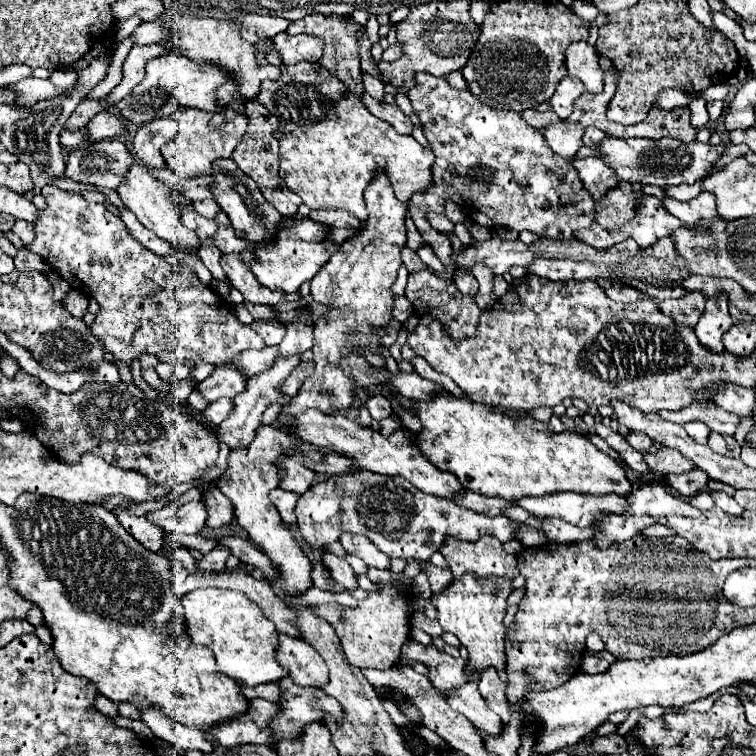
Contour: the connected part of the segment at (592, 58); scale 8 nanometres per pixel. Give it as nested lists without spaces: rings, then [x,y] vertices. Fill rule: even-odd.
[[[587,40],[573,42],[567,48],[567,74],[579,76],[585,84],[585,90],[591,94],[599,94],[603,90],[603,70],[599,66],[599,54],[595,46],[587,44]]]

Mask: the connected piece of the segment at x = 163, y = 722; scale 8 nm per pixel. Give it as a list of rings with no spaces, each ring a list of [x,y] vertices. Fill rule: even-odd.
[[[143,708],[141,720],[151,728],[151,732],[157,738],[167,740],[179,750],[199,750],[203,754],[211,754],[213,746],[205,740],[203,732],[195,732],[187,726],[181,726],[179,722],[165,716],[159,708]]]

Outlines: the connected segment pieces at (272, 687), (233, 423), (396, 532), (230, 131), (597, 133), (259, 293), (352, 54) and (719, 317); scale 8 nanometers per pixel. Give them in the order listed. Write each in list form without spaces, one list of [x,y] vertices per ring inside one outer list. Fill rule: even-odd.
[[[267,682],[267,684],[259,684],[255,688],[241,688],[243,696],[247,700],[253,700],[253,698],[265,698],[269,702],[277,702],[279,696],[281,696],[281,690],[279,690],[279,684],[277,682]]]
[[[299,356],[279,358],[279,360],[275,360],[273,368],[269,368],[269,370],[265,370],[265,372],[261,372],[261,374],[255,374],[255,376],[251,376],[251,378],[247,380],[245,392],[233,398],[235,408],[233,408],[231,416],[229,416],[229,418],[217,428],[217,432],[215,432],[215,438],[219,440],[219,444],[225,444],[229,450],[247,448],[247,446],[251,444],[251,440],[253,440],[253,436],[255,436],[255,428],[261,424],[263,410],[265,410],[271,402],[275,402],[275,400],[281,396],[281,392],[277,390],[277,386],[285,380],[287,374],[291,374],[291,370],[293,370],[299,362],[301,362]]]
[[[369,470],[331,476],[317,482],[301,494],[295,516],[303,540],[313,548],[325,548],[327,544],[337,542],[343,532],[351,532],[367,536],[391,558],[429,560],[449,538],[465,542],[477,542],[487,534],[495,536],[499,542],[515,538],[515,522],[507,516],[489,518],[457,506],[453,500],[425,494],[399,476],[383,476]]]
[[[187,108],[177,114],[179,132],[177,136],[163,146],[163,158],[169,170],[173,170],[179,178],[197,178],[197,176],[211,176],[213,174],[213,162],[219,158],[229,158],[235,146],[241,142],[241,136],[247,128],[247,118],[235,116],[231,124],[223,124],[219,130],[209,128],[209,120],[213,118],[213,112],[203,112],[195,108]]]
[[[587,126],[587,128],[585,128],[585,134],[583,134],[583,144],[585,144],[585,146],[593,146],[593,144],[599,144],[599,140],[605,140],[605,138],[607,138],[607,136],[605,136],[601,130]]]
[[[223,254],[221,266],[223,266],[229,282],[243,294],[245,300],[249,300],[253,304],[275,306],[285,296],[281,290],[269,290],[269,288],[261,286],[253,278],[251,268],[243,262],[243,258],[239,254]]]
[[[309,14],[301,20],[295,20],[289,24],[287,28],[287,34],[295,36],[295,34],[309,34],[309,36],[317,36],[325,42],[325,48],[323,48],[323,56],[321,56],[321,64],[331,70],[339,80],[343,80],[349,90],[361,98],[365,88],[363,88],[363,74],[361,74],[361,66],[359,66],[359,38],[361,38],[361,30],[359,24],[347,14],[347,16],[339,16],[339,14]]]
[[[721,294],[717,298],[707,298],[705,310],[695,326],[695,334],[699,336],[699,342],[713,352],[723,352],[721,336],[733,326],[733,320],[727,310],[727,296]]]

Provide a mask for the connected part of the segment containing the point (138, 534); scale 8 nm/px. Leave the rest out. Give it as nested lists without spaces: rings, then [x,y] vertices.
[[[115,510],[115,516],[117,516],[119,524],[139,544],[143,544],[151,552],[159,552],[159,548],[163,544],[163,534],[159,532],[159,528],[155,528],[155,524],[147,524],[147,520],[143,520],[143,516],[139,516],[139,518],[131,516],[127,510]]]

